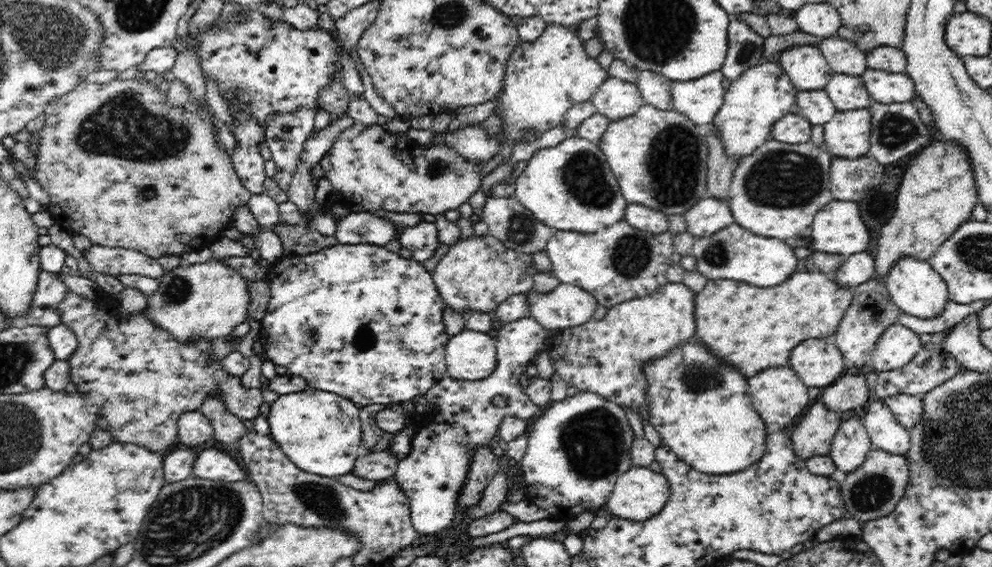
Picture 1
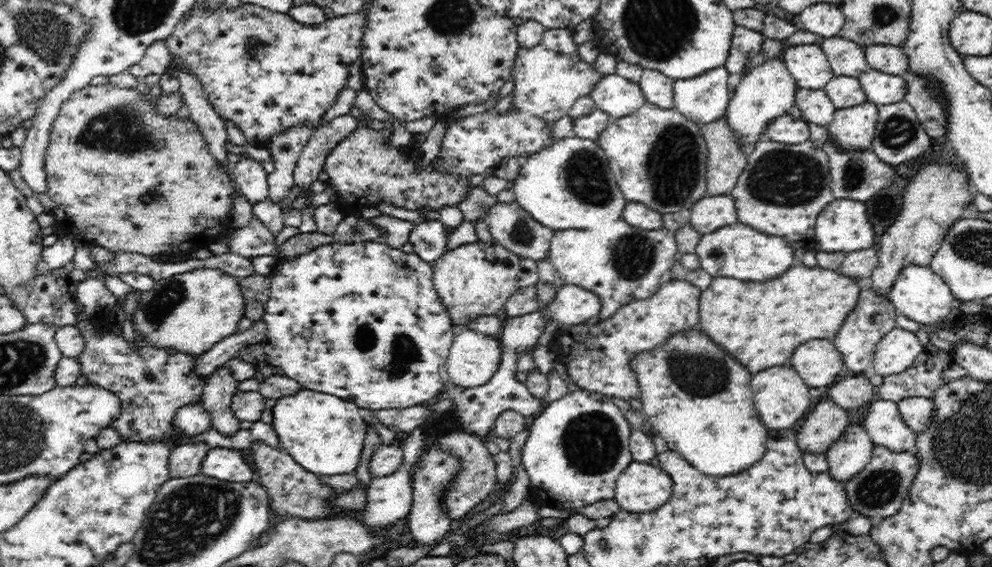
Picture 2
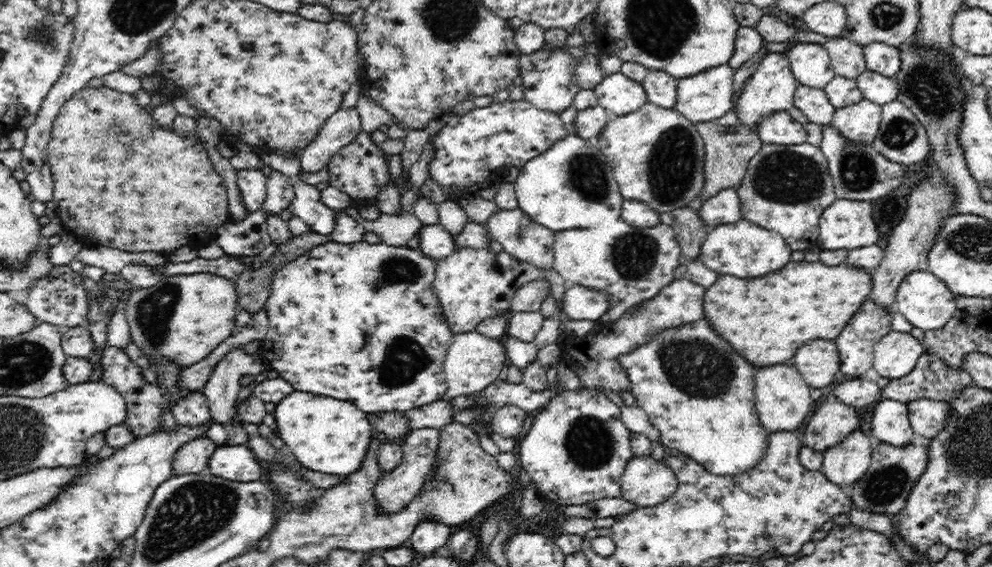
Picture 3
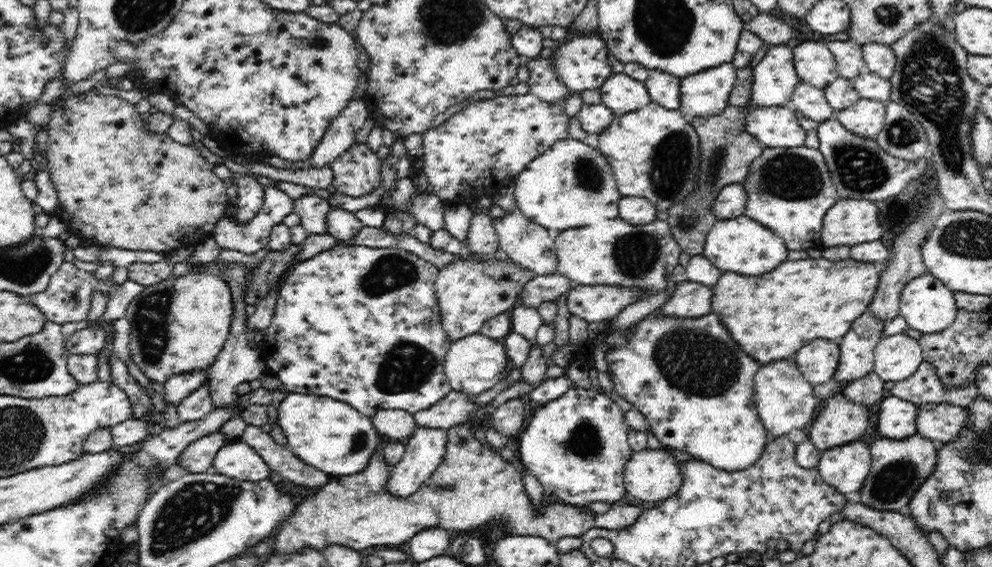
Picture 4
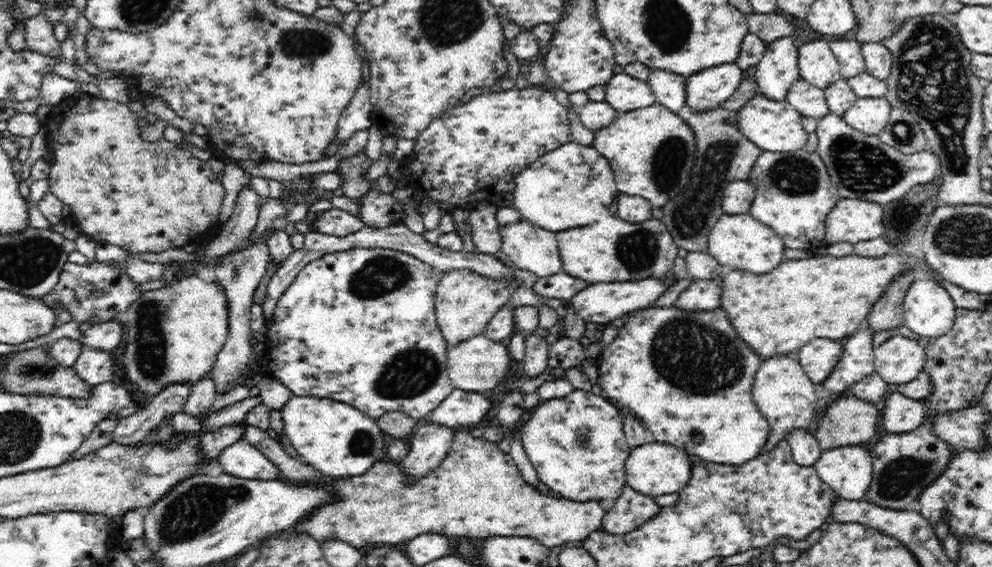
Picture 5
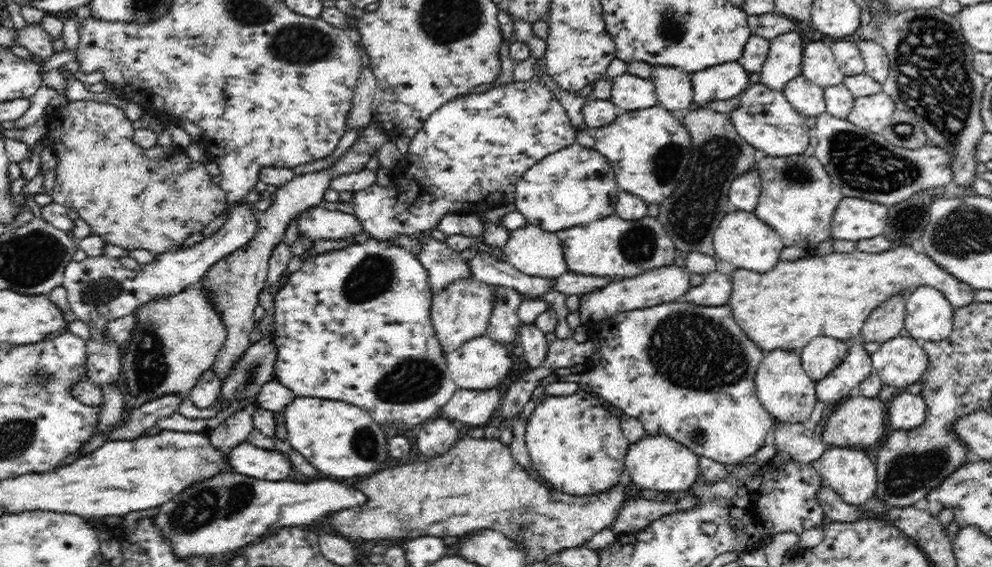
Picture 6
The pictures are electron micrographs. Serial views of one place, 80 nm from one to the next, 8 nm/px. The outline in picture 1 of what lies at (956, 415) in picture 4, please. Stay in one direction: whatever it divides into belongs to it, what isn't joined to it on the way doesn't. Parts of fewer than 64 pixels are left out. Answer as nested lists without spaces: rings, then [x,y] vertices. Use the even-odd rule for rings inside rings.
[[[899,394],[890,398],[879,399],[893,412],[896,421],[911,431],[924,416],[923,397],[920,395]]]

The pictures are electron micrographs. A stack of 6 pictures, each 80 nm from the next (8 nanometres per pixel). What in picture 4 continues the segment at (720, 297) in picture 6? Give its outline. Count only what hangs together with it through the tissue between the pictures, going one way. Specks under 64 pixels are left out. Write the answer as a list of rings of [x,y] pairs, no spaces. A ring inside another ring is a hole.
[[[693,281],[676,285],[676,290],[661,307],[659,314],[679,316],[680,318],[696,318],[713,311],[713,287]]]

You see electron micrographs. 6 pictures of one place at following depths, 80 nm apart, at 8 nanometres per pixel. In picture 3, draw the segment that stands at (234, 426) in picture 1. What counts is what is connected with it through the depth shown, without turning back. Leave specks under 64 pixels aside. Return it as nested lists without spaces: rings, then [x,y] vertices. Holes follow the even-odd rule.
[[[234,346],[224,354],[202,388],[211,418],[218,424],[230,424],[236,420],[240,379],[250,375],[260,379],[266,370],[267,365],[259,356],[247,353],[240,346]]]

